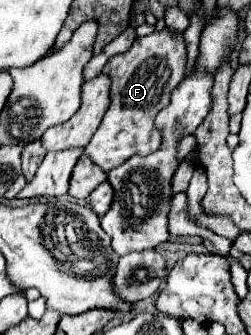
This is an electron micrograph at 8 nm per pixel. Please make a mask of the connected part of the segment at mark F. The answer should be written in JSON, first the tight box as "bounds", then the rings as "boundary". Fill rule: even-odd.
{"bounds":[84,30,186,172],"boundary":[[[170,30],[152,32],[150,36],[136,38],[128,52],[110,58],[104,74],[110,76],[110,108],[106,110],[100,128],[92,136],[84,154],[98,164],[104,172],[120,166],[134,154],[152,154],[162,144],[162,136],[154,126],[156,114],[168,106],[172,90],[182,82],[186,70],[186,44],[182,34]]]}

